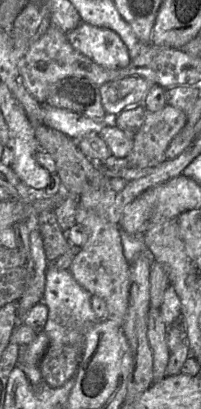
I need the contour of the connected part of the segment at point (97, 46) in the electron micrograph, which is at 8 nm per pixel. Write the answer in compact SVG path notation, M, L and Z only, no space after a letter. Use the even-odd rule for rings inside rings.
M82 21L75 29L66 33L66 38L76 50L102 67L122 68L130 63L125 43L109 28Z

